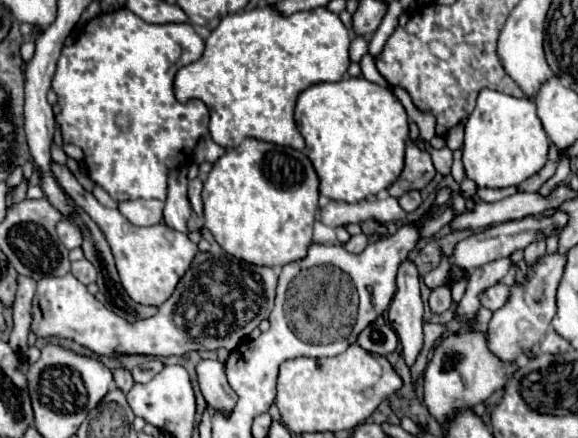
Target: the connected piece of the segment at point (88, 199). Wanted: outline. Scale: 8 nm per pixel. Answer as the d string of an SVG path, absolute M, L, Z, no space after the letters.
M52 163L52 171L56 179L60 181L60 185L64 187L64 191L72 197L72 201L78 207L82 207L106 235L106 241L114 253L114 261L116 261L122 287L130 295L130 299L140 305L160 307L174 293L180 277L188 271L194 255L198 253L198 247L188 239L186 233L168 229L168 225L164 223L150 225L150 227L132 225L118 209L108 209L100 205L92 193L84 191L84 187L74 179L68 167Z

